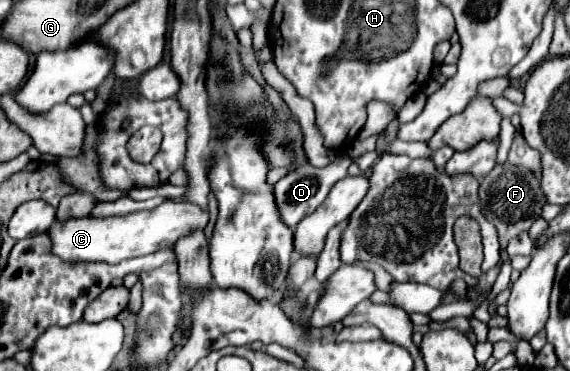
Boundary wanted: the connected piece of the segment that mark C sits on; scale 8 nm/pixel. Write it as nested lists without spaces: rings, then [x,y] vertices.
[[[167,201],[151,211],[137,211],[129,215],[115,217],[71,217],[67,221],[57,221],[49,229],[51,253],[67,263],[121,263],[123,259],[149,255],[163,247],[175,245],[179,237],[191,233],[193,229],[205,229],[209,223],[209,213],[199,211],[199,207],[181,201]]]

